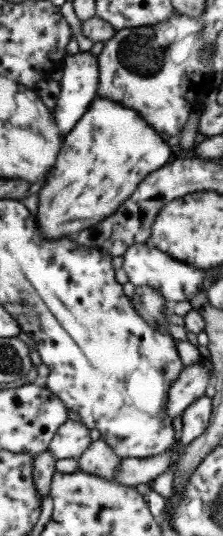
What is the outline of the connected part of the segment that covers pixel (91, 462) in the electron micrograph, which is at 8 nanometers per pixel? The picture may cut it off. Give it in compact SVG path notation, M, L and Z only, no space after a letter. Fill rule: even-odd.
M100 438L90 441L89 446L81 453L77 460L77 471L100 476L107 482L118 483L114 472L122 458L117 456L113 449Z

